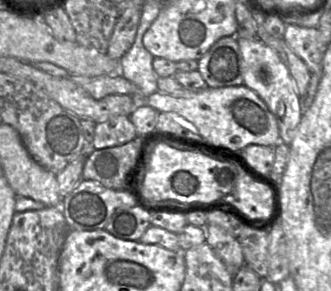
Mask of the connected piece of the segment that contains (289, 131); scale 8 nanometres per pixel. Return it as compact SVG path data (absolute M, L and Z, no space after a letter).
M237 38L243 59L244 85L254 91L275 116L280 141L290 145L293 135L302 117L301 97L298 95L289 70L278 54L258 38Z

